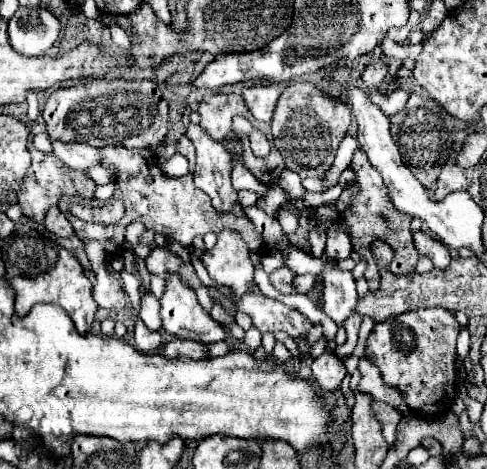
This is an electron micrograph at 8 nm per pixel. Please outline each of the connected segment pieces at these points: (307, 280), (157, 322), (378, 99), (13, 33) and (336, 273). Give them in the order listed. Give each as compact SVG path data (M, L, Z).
M306 273L306 275L298 275L293 279L293 285L295 290L294 294L306 294L306 291L312 287L312 283L314 283L314 275L312 273Z
M146 295L142 299L142 307L140 307L140 317L146 323L146 327L150 331L158 331L162 327L162 319L160 319L160 301L154 295Z
M396 89L392 95L382 95L382 93L378 93L378 91L372 91L372 93L370 93L370 99L372 99L380 109L384 109L384 113L390 117L390 115L398 113L398 111L406 105L408 93L402 91L402 89Z
M20 7L8 21L12 48L27 57L44 55L56 43L58 33L60 21L44 7Z
M328 267L322 273L324 281L324 305L322 311L338 325L344 327L344 321L354 311L358 303L356 283L350 271L340 271L336 267Z

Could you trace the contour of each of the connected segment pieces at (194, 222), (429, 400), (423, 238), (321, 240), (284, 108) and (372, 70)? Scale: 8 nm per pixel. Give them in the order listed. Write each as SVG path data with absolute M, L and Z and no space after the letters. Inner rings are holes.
M182 135L176 141L176 147L178 147L178 153L186 155L190 161L190 173L180 179L164 175L156 163L156 155L150 149L126 149L126 147L104 147L102 149L104 165L118 169L118 177L116 177L118 187L112 199L120 199L126 207L126 215L118 221L118 225L128 225L138 219L146 225L146 229L154 231L156 235L174 239L176 243L184 247L192 247L194 237L204 237L208 231L220 233L224 229L232 229L242 235L248 249L262 251L262 237L248 217L230 217L230 215L216 213L210 205L210 197L206 197L206 193L202 193L194 185L192 171L194 171L196 153L194 153L194 145L190 143L190 139Z
M410 311L394 321L376 323L366 341L366 359L372 361L386 385L406 393L406 403L422 413L434 415L448 411L454 401L456 385L456 339L460 325L452 311Z
M422 231L413 232L413 241L418 255L428 257L436 269L446 269L450 265L452 259L450 259L450 253L442 241L438 241L438 239L422 233Z
M314 227L310 231L310 247L312 247L312 255L314 257L322 257L324 255L324 243L326 243L326 231L322 227Z
M290 83L276 105L272 119L274 147L282 153L286 169L306 177L324 177L332 167L336 149L344 139L352 121L352 113L344 103L338 103L324 93L320 93L312 83Z
M376 61L376 63L372 63L372 65L368 65L366 69L364 69L364 73L362 73L362 83L368 87L368 89L376 89L382 81L384 81L384 77L386 77L386 65L382 63L382 61Z

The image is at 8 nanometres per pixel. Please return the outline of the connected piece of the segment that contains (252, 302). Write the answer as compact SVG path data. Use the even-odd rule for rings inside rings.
M248 293L242 297L242 301L236 301L236 307L238 311L244 311L252 317L252 323L260 333L286 331L296 339L314 327L314 323L302 311L288 307L276 299L268 299L260 293Z

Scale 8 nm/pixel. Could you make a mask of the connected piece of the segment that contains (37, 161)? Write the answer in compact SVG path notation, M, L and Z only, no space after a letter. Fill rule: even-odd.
M30 145L28 151L32 155L30 175L26 175L26 181L22 183L22 189L18 193L18 205L22 207L24 217L28 217L36 223L44 223L46 211L50 207L58 205L60 197L64 197L64 195L80 195L84 199L94 199L94 191L98 185L86 173L78 173L74 169L68 169L58 157L54 157L54 153L42 153L34 145Z

